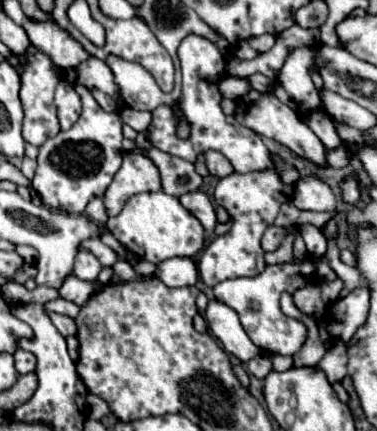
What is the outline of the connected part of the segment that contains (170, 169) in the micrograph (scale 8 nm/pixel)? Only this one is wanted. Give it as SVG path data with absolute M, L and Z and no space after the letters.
M149 148L147 154L161 172L161 184L163 184L165 194L183 196L187 192L195 192L201 188L203 178L195 170L193 162L175 158L173 154L161 152L157 148Z

